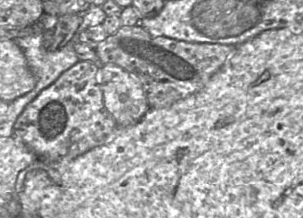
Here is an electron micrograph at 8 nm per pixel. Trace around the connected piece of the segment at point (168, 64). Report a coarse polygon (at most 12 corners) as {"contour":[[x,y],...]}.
{"contour":[[135,25],[95,52],[142,84],[150,108],[200,90],[235,45]]}

